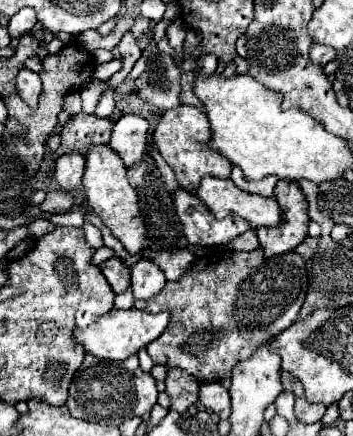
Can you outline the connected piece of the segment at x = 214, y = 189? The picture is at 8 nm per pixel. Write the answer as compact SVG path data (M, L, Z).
M205 176L197 188L197 196L217 218L239 214L253 226L253 230L275 228L281 222L281 208L275 198L245 192L237 188L229 178L223 180Z

